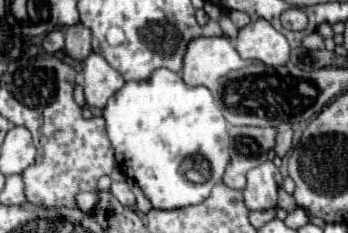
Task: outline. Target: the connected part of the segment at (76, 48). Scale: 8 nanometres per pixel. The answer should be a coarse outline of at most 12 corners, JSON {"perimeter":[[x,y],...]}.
{"perimeter":[[83,24],[65,30],[65,50],[83,62],[91,54],[91,30]]}

